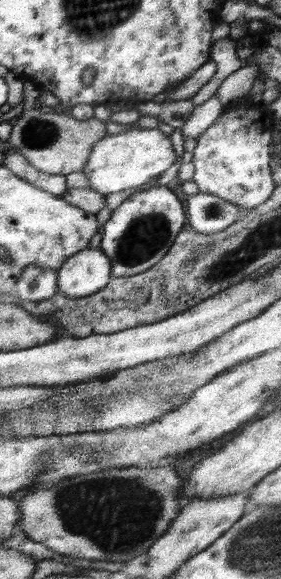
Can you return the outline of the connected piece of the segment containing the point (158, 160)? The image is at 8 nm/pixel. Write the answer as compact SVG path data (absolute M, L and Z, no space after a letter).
M157 127L153 129L135 128L129 132L108 135L95 145L90 154L89 163L83 172L89 180L89 187L101 194L108 195L112 192L121 192L127 188L141 186L149 180L155 180L167 168L175 164L177 156L169 136Z

